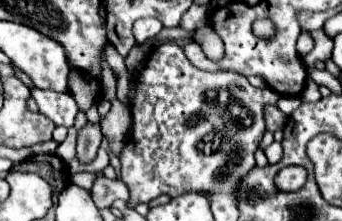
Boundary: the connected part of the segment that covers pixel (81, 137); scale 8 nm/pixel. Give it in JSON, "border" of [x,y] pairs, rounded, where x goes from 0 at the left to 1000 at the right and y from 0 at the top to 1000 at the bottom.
{"border":[[[292,548],[287,557],[251,557],[234,593],[228,593],[228,665],[222,665],[222,701],[240,738],[263,738],[281,710],[281,683],[298,647],[304,611],[292,584]]]}

